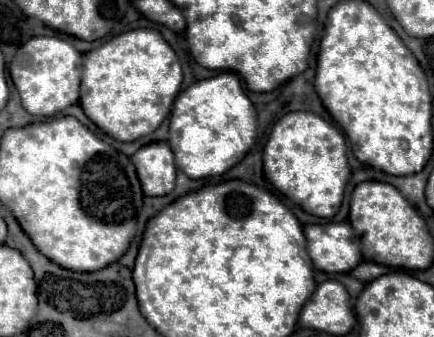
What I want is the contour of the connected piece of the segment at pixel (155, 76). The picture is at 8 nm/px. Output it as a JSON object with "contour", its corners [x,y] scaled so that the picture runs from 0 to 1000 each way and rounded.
{"contour":[[[306,86],[293,98],[279,98],[233,139],[205,151],[191,169],[196,205],[187,234],[187,294],[182,312],[191,318],[196,341],[247,401],[265,407],[270,418],[311,418],[320,407],[334,407],[353,395],[371,359],[389,341],[394,312],[412,276],[417,258],[417,187],[394,145],[394,134],[371,110],[357,86]]]}

